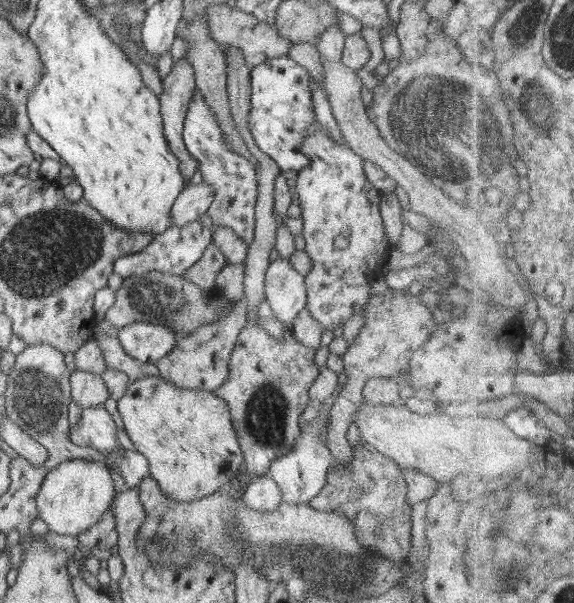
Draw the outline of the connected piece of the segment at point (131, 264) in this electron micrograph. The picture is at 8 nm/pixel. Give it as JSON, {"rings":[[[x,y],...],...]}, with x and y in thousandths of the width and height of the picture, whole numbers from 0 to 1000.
{"rings":[[[348,365],[326,370],[317,376],[296,375],[284,388],[270,391],[268,400],[247,415],[246,423],[223,423],[206,428],[197,439],[197,451],[220,463],[246,458],[261,449],[282,449],[296,456],[321,456],[352,426],[354,415],[371,403],[371,381],[355,375]]]}

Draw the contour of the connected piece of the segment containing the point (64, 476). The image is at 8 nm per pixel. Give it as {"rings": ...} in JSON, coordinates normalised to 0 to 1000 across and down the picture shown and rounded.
{"rings":[[[132,761],[84,779],[63,821],[66,857],[98,886],[145,891],[185,851],[202,823],[199,798],[178,761]]]}

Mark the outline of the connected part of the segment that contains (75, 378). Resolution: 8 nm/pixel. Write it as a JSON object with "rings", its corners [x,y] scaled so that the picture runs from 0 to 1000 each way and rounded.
{"rings":[[[131,614],[122,624],[120,637],[124,662],[129,662],[143,678],[179,672],[190,660],[183,635],[171,620]]]}

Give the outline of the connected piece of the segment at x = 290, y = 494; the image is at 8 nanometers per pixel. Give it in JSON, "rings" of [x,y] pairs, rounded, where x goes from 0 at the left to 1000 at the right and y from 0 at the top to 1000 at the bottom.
{"rings":[[[551,690],[544,700],[537,700],[516,728],[505,751],[498,751],[474,765],[469,789],[486,806],[491,818],[491,831],[502,836],[537,836],[547,823],[557,819],[568,803],[573,776],[582,769],[582,756],[571,746],[570,733],[561,733],[557,711],[564,708],[561,693]]]}

